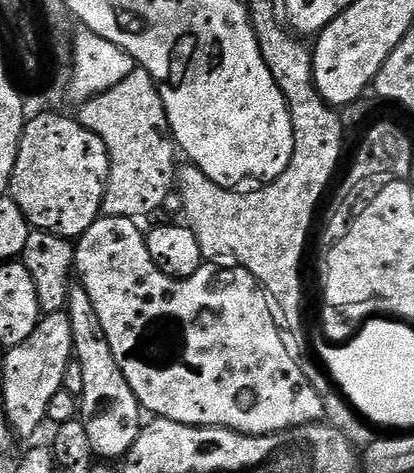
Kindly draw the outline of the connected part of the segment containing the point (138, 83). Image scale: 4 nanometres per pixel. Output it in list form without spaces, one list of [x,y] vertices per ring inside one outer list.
[[[136,67],[117,86],[82,101],[77,119],[105,142],[111,169],[101,209],[104,216],[138,221],[163,206],[177,184],[177,145],[167,121],[167,111],[153,77]]]

